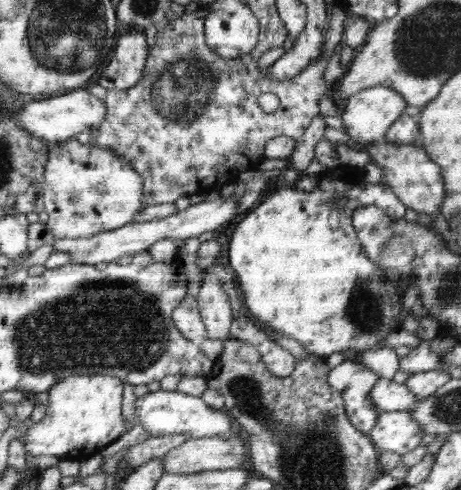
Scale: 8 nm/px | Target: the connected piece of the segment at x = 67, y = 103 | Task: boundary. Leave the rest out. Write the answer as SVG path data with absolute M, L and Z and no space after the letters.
M87 88L71 89L46 99L33 100L24 104L14 119L24 129L48 143L65 141L81 132L95 129L105 119L106 104L90 93Z

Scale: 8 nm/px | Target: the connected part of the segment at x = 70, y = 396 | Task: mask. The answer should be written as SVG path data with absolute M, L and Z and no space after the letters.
M102 374L100 376L68 376L68 378L64 378L64 380L60 380L56 386L52 386L50 391L48 391L48 404L45 412L45 417L37 423L30 425L30 428L20 441L24 445L24 450L26 451L26 456L28 460L36 460L40 458L42 455L60 457L64 459L68 459L69 461L77 460L82 461L87 458L92 458L96 454L101 454L111 443L114 443L120 436L124 435L124 429L128 425L136 426L139 424L138 421L135 421L134 424L129 424L129 422L125 422L124 417L122 417L122 391L124 389L124 382L119 380L116 376L107 376L106 374Z

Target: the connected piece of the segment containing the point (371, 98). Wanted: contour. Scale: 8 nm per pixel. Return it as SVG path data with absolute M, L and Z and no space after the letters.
M378 85L364 88L364 90L356 92L354 96L350 96L343 108L342 120L346 128L345 133L354 142L367 146L381 142L392 123L404 114L408 106L401 94L390 87Z

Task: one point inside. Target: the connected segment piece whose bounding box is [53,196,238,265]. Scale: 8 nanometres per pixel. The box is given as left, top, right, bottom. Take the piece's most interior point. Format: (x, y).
(201, 216)

